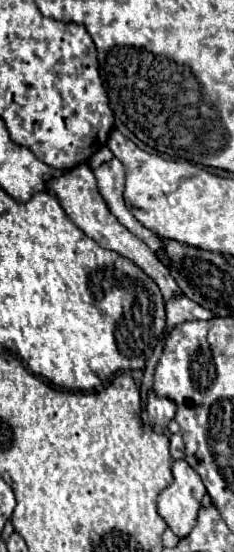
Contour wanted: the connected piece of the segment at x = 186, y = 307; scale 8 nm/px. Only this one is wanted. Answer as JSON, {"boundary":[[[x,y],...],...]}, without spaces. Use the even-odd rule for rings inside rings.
{"boundary":[[[185,293],[173,295],[173,299],[169,299],[169,303],[167,303],[167,329],[175,327],[177,323],[183,323],[183,321],[211,319],[211,317],[215,317],[213,311],[205,311],[203,307],[193,303]]]}

